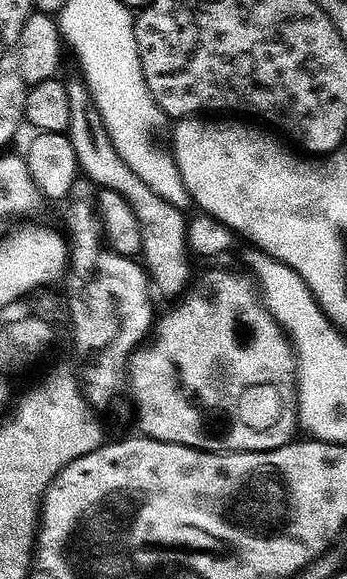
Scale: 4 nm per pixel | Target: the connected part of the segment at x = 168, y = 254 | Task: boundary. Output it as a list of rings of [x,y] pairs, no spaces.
[[[71,81],[68,85],[68,100],[72,100],[72,124],[68,137],[78,158],[79,171],[93,181],[98,190],[120,192],[120,196],[128,200],[132,212],[136,212],[136,220],[140,220],[141,257],[153,285],[159,295],[167,294],[177,299],[185,295],[191,285],[192,251],[187,215],[168,204],[168,200],[160,200],[160,196],[156,196],[156,192],[152,192],[152,188],[148,188],[148,184],[144,184],[144,180],[140,180],[140,176],[136,176],[136,172],[132,172],[132,168],[120,160],[120,152],[116,152],[116,144],[112,144],[112,136],[108,136],[108,128],[104,128],[104,120],[96,108],[90,89],[85,81],[77,81]]]

